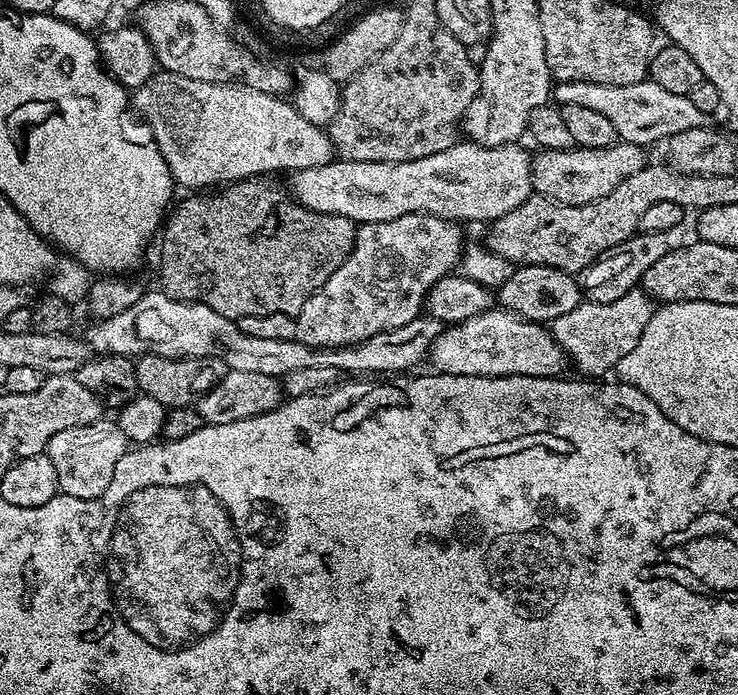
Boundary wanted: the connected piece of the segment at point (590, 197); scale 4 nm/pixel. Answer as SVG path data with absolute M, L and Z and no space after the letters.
M617 142L601 148L545 148L532 156L532 186L539 195L566 206L582 206L598 198L606 198L618 182L626 182L630 174L638 174L646 163L645 149L639 144Z

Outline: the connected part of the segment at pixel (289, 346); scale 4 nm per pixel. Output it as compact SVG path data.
M163 290L145 291L144 295L112 318L89 323L86 343L89 349L98 354L110 356L165 356L171 360L182 358L218 358L230 370L247 370L249 374L270 374L282 378L290 370L306 370L321 366L338 369L342 374L348 372L404 372L415 364L424 364L428 351L442 330L439 320L427 314L406 322L394 330L374 334L361 344L351 344L345 348L311 348L301 340L282 338L253 338L242 334L239 323L222 314L185 300L175 300Z

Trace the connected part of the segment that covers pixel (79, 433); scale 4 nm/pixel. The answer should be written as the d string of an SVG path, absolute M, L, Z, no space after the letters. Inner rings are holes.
M101 418L86 426L70 426L70 430L54 434L46 451L50 462L54 462L54 470L58 470L60 492L70 498L93 500L102 495L106 486L110 486L114 466L118 466L120 459L130 451L130 445L115 419Z

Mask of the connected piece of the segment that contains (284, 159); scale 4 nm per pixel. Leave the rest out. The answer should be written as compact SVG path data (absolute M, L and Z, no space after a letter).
M157 71L155 76L142 86L138 86L130 96L130 104L142 119L148 123L148 128L152 131L151 139L154 141L156 148L162 154L162 158L166 158L166 166L170 166L170 174L173 181L177 185L180 184L184 188L192 188L188 190L206 190L210 184L212 186L221 185L223 182L235 182L238 180L247 180L250 176L262 176L265 174L280 174L276 172L284 172L291 174L298 170L306 170L310 166L322 166L328 164L334 159L334 145L332 139L328 137L327 131L321 125L314 122L306 122L306 118L302 118L302 114L298 114L295 103L289 102L287 99L271 96L262 90L254 90L247 88L244 83L237 82L235 84L215 84L214 82L198 82L194 78L186 78L182 74L174 74L173 72Z

